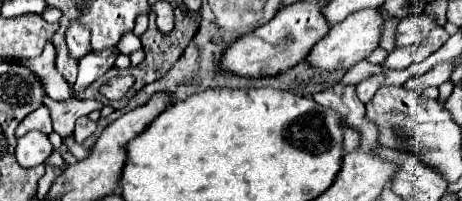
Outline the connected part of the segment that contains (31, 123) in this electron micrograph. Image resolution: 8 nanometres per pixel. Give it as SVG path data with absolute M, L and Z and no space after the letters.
M42 105L40 109L36 109L34 113L30 113L16 129L16 137L26 135L28 131L42 131L44 135L50 135L52 129L52 119L50 119L50 111L46 105Z

